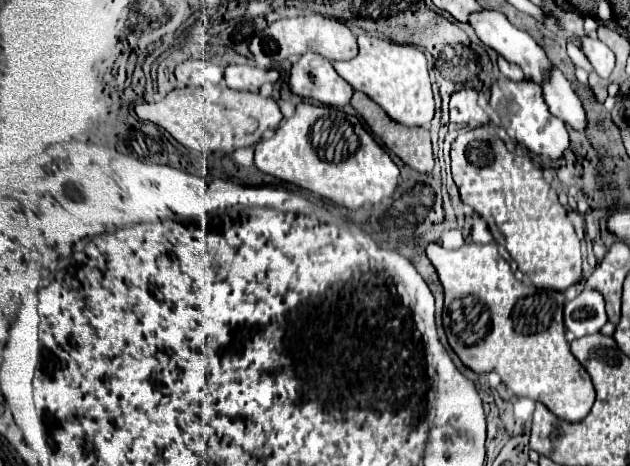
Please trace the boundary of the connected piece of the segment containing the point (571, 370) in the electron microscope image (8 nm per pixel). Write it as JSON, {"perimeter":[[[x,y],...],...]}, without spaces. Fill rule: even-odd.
{"perimeter":[[[430,243],[426,255],[444,285],[444,331],[460,361],[474,373],[500,373],[514,395],[542,399],[564,421],[584,419],[594,403],[594,385],[564,339],[564,295],[518,281],[494,243],[466,243],[456,251]]]}

